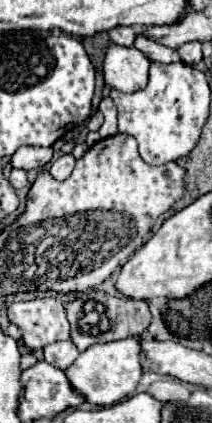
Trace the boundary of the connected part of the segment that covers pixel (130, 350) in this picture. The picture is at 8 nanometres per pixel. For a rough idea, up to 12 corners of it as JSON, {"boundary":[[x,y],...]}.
{"boundary":[[140,340],[84,350],[66,370],[88,402],[112,406],[142,376]]}

